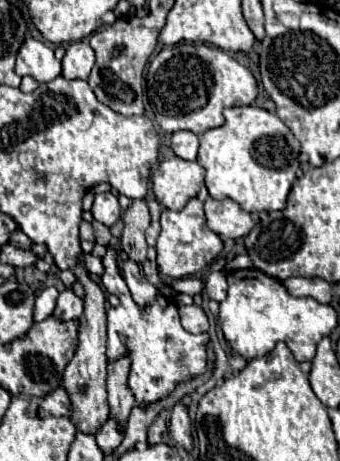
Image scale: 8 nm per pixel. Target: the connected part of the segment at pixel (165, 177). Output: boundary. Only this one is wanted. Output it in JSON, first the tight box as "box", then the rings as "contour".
{"box":[152,157,204,211],"contour":[[[180,157],[164,159],[152,173],[152,191],[160,203],[180,211],[188,199],[196,197],[204,183],[204,167],[198,161]]]}

